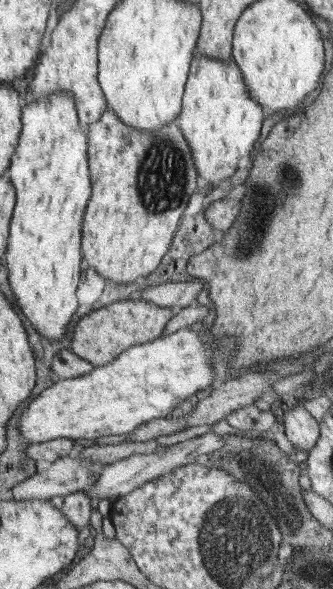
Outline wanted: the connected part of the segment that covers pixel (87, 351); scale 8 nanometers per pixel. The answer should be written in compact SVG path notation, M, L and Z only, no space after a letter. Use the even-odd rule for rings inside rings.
M143 299L121 300L89 310L75 322L69 351L89 361L94 367L105 366L131 347L161 338L167 322L175 314L171 308L164 308Z

